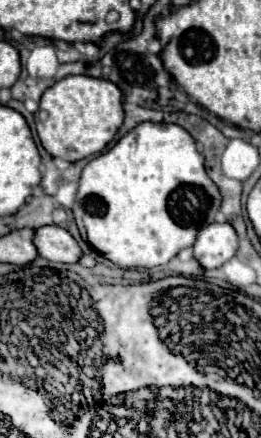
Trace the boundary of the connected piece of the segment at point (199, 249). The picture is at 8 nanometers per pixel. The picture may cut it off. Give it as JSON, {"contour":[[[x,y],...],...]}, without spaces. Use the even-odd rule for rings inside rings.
{"contour":[[[213,223],[201,229],[197,241],[193,245],[195,259],[201,263],[203,269],[221,267],[229,261],[239,247],[239,237],[229,223]]]}

